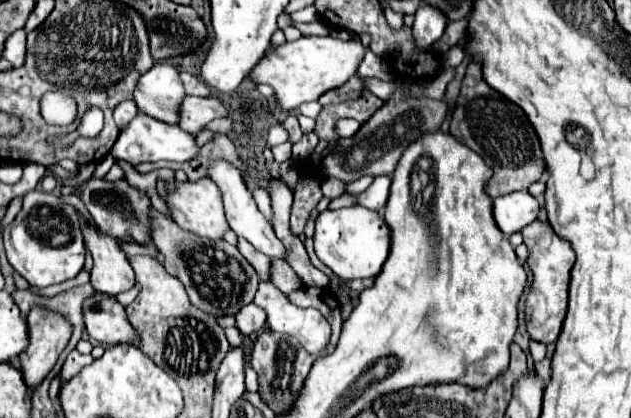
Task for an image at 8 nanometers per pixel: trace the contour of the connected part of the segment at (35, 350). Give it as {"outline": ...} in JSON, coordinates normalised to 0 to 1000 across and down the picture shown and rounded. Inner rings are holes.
{"outline":[[[52,737],[43,756],[43,780],[46,780],[46,828],[30,847],[30,861],[33,861],[33,890],[43,928],[55,933],[87,876],[94,842],[100,842],[100,833],[106,828],[113,809],[113,775],[87,746]]]}

